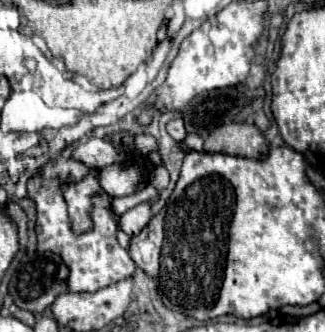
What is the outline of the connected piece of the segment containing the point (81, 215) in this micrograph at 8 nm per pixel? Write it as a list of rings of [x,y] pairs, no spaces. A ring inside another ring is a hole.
[[[97,168],[89,170],[89,174],[83,180],[77,182],[63,182],[63,196],[69,206],[69,220],[75,234],[85,234],[93,228],[93,196],[99,196],[103,192],[99,184],[99,172]]]

